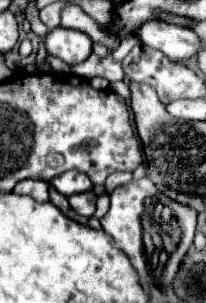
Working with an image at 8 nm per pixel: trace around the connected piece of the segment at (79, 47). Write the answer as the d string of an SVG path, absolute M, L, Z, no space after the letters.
M65 27L53 29L45 37L45 47L51 55L63 59L67 65L83 63L93 53L93 41L85 33Z

